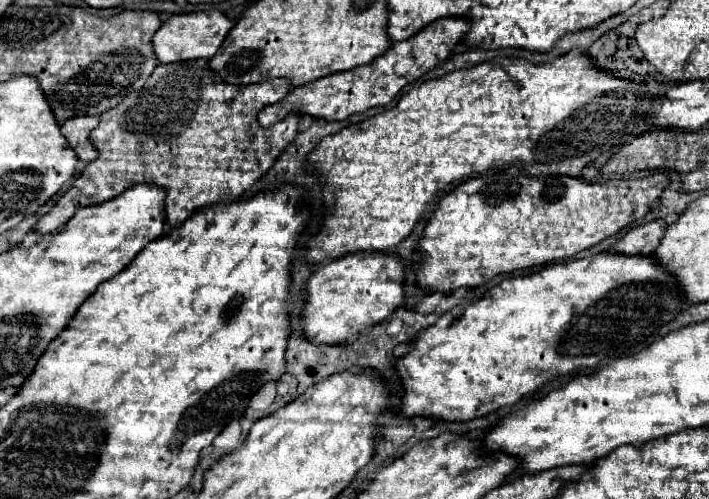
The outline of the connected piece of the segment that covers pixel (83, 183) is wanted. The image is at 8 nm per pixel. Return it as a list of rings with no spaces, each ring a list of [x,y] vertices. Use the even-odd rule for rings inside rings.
[[[205,58],[157,66],[141,92],[125,96],[117,108],[111,108],[99,116],[99,126],[89,136],[99,152],[97,160],[83,168],[73,186],[63,192],[57,204],[33,226],[33,232],[51,234],[59,230],[59,226],[63,226],[77,208],[111,200],[135,184],[155,184],[167,192],[165,222],[169,226],[181,226],[197,210],[237,200],[273,166],[281,150],[297,136],[297,124],[301,118],[299,114],[289,114],[271,128],[259,126],[257,114],[267,104],[279,102],[273,98],[273,94],[273,80],[251,86],[233,86],[221,80],[213,80],[213,72],[207,68]]]

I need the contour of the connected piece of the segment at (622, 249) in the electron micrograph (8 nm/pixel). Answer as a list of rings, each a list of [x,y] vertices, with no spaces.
[[[661,218],[647,222],[647,224],[641,224],[637,228],[631,228],[625,236],[621,236],[613,244],[611,250],[615,254],[627,254],[627,256],[637,256],[637,254],[649,256],[659,246],[665,228],[667,228],[667,224]]]

